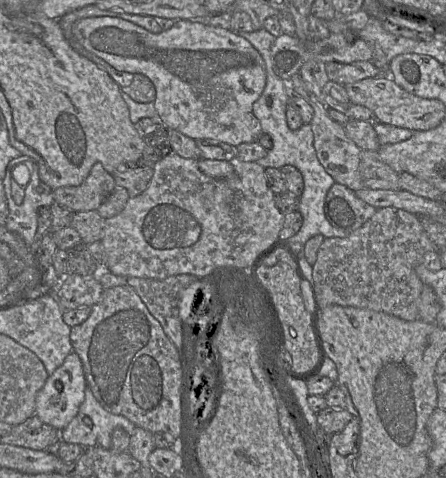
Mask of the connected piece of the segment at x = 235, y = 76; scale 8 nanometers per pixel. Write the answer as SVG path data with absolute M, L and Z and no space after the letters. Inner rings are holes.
M89 17L73 24L78 42L114 69L148 77L155 86L155 109L167 129L178 130L193 140L212 139L237 147L258 141L263 134L260 121L253 114L253 104L266 85L266 65L261 54L244 37L210 26L203 18L177 20L167 31L154 34L127 20L115 17Z

